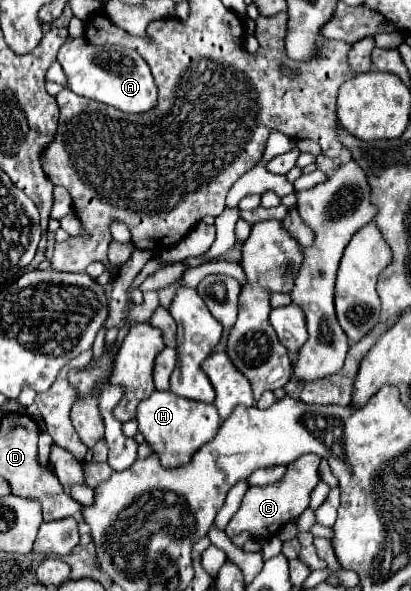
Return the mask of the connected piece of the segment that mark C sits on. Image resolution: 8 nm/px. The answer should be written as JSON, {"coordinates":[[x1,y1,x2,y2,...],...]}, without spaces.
{"coordinates":[[304,454,302,458,286,466,286,474,276,484,264,488,248,488,238,512,232,516,232,520,226,526,228,538,234,538,242,530,248,530,252,536,258,538,272,538,290,518,300,516,300,502,308,502,312,490,320,482,318,464,320,464,320,456]]}

